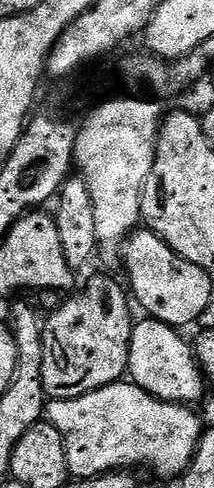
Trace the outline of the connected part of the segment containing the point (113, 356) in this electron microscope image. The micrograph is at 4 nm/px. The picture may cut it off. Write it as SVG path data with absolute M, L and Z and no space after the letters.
M104 274L94 275L82 286L68 296L73 298L61 301L44 327L42 384L45 395L52 400L70 400L121 381L128 369L128 353L134 340L129 291Z

